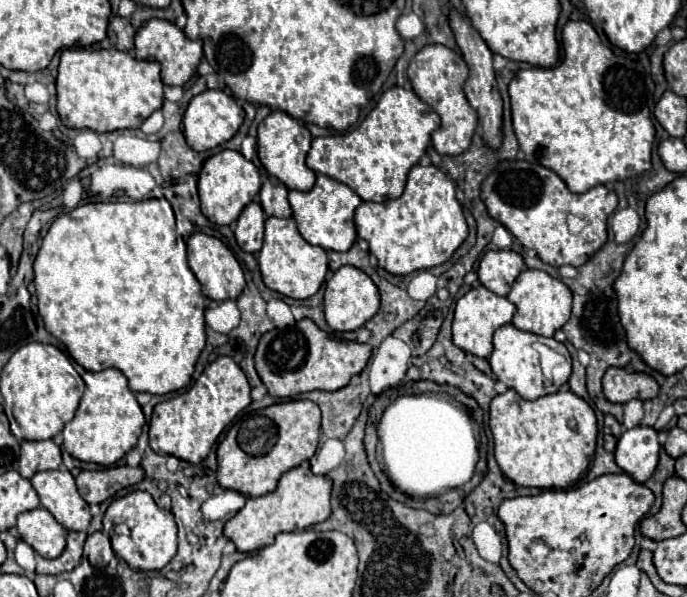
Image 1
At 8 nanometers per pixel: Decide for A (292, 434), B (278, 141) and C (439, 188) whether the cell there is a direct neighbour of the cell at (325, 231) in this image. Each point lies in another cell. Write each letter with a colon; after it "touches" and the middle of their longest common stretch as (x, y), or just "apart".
A: apart
B: touches (307, 190)
C: touches (354, 219)

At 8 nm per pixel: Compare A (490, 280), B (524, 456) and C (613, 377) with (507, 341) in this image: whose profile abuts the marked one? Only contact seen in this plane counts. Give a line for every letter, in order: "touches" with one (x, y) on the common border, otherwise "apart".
A: apart
B: touches (535, 398)
C: apart

